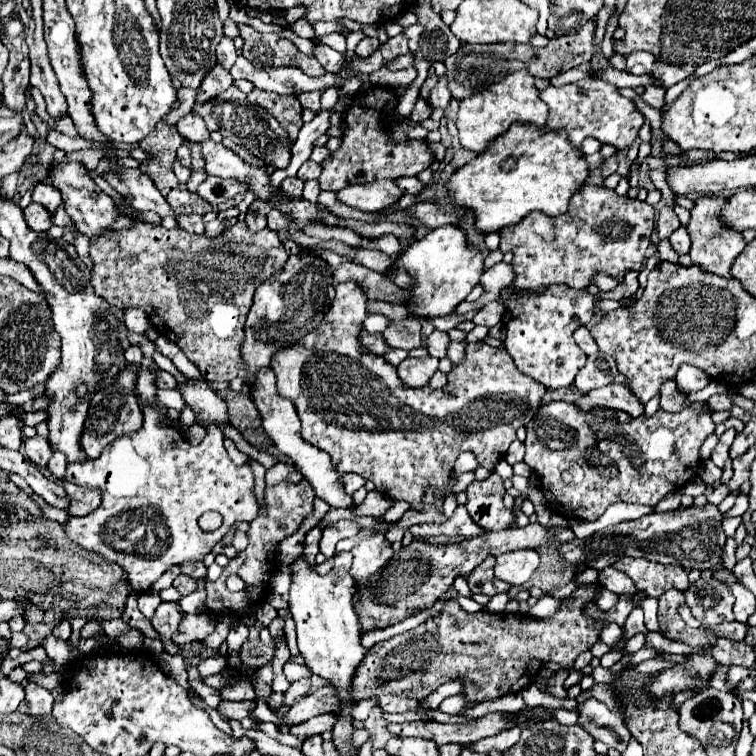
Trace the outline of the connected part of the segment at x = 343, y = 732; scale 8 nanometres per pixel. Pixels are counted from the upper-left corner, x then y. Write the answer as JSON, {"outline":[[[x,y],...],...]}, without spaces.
{"outline":[[[350,551],[338,553],[334,559],[334,567],[326,575],[318,575],[314,567],[300,555],[298,559],[292,561],[290,573],[292,573],[292,583],[290,583],[290,599],[288,599],[288,609],[292,613],[292,619],[296,621],[296,633],[298,633],[298,649],[310,667],[314,675],[320,675],[322,679],[334,683],[338,693],[342,695],[342,705],[338,709],[338,723],[332,727],[334,733],[334,743],[344,755],[350,755],[350,735],[354,731],[350,711],[354,703],[350,703],[348,691],[350,691],[350,679],[366,655],[366,649],[360,645],[360,623],[352,605],[352,595],[354,595],[354,579],[350,577]]]}

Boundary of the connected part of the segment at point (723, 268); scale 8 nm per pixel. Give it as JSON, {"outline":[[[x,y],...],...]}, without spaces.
{"outline":[[[700,197],[700,199],[696,199],[696,205],[690,211],[692,217],[690,217],[688,225],[686,225],[686,231],[688,231],[690,239],[692,239],[692,247],[690,247],[692,263],[696,267],[700,267],[702,271],[716,273],[720,277],[730,279],[732,277],[730,267],[732,267],[734,259],[742,253],[746,243],[742,239],[742,233],[726,231],[726,229],[718,227],[718,219],[714,219],[714,215],[718,215],[718,207],[722,207],[722,203],[726,203],[724,197]]]}

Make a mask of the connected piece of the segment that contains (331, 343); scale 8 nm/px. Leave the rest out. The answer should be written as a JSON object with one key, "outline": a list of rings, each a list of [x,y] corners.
{"outline":[[[354,281],[340,283],[322,323],[300,341],[286,347],[286,351],[280,349],[272,357],[270,367],[278,377],[278,391],[294,403],[302,421],[302,439],[326,451],[340,475],[358,473],[366,481],[372,481],[376,491],[384,493],[392,501],[406,501],[410,503],[410,509],[416,511],[422,511],[422,499],[426,491],[432,489],[436,509],[442,513],[444,487],[458,455],[462,451],[472,451],[480,467],[494,471],[494,465],[504,457],[508,445],[516,439],[516,429],[524,427],[538,411],[546,387],[534,383],[534,379],[526,375],[518,375],[514,361],[506,355],[506,349],[490,347],[484,341],[466,343],[466,358],[453,366],[446,387],[406,387],[398,379],[394,365],[386,363],[380,355],[368,353],[368,349],[360,345],[356,335],[360,333],[366,315],[366,295],[360,285]]]}

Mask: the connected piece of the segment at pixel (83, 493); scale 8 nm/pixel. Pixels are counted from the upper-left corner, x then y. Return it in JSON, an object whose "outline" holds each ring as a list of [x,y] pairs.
{"outline":[[[62,481],[62,483],[64,483],[66,493],[70,495],[70,511],[68,511],[68,515],[88,515],[88,513],[92,513],[94,509],[100,507],[100,503],[102,503],[100,491],[96,491],[96,489],[90,491],[90,489],[66,483],[66,481]]]}

